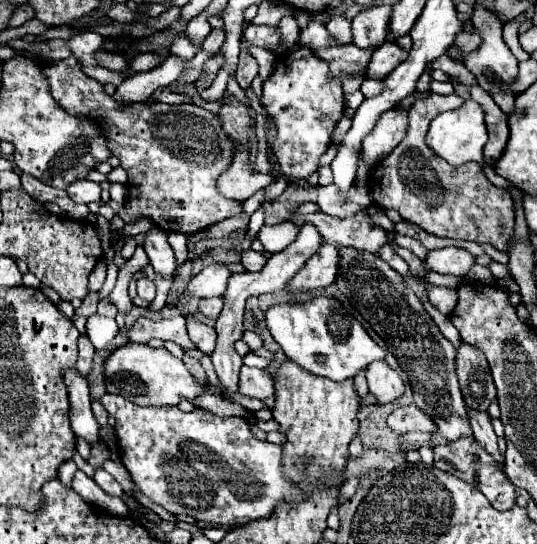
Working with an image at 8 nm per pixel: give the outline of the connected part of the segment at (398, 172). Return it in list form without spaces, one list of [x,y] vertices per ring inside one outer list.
[[[428,94],[426,98],[418,98],[410,104],[406,136],[382,160],[380,168],[374,170],[368,184],[370,196],[376,206],[398,210],[406,222],[420,226],[428,234],[464,238],[478,244],[488,242],[494,248],[508,252],[508,240],[514,232],[514,208],[510,194],[504,188],[494,186],[484,176],[478,162],[450,166],[426,144],[430,120],[444,110],[454,110],[462,100],[464,98]]]

